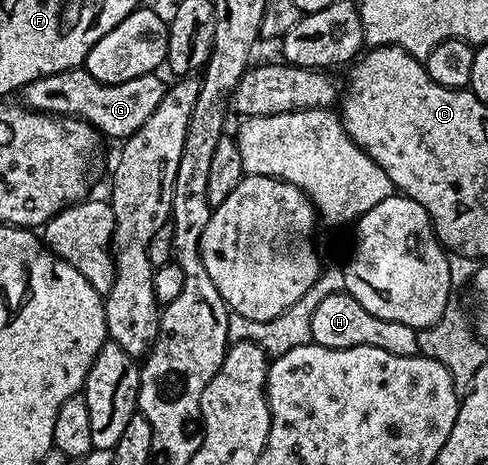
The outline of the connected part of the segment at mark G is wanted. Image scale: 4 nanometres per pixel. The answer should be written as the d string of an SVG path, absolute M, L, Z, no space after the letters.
M84 67L72 68L59 74L47 74L35 82L20 89L19 96L24 107L35 112L44 112L50 116L75 116L93 125L102 137L124 142L155 114L159 102L163 102L163 94L167 87L166 81L160 80L160 75L150 74L131 78L131 82L104 84L95 78Z

